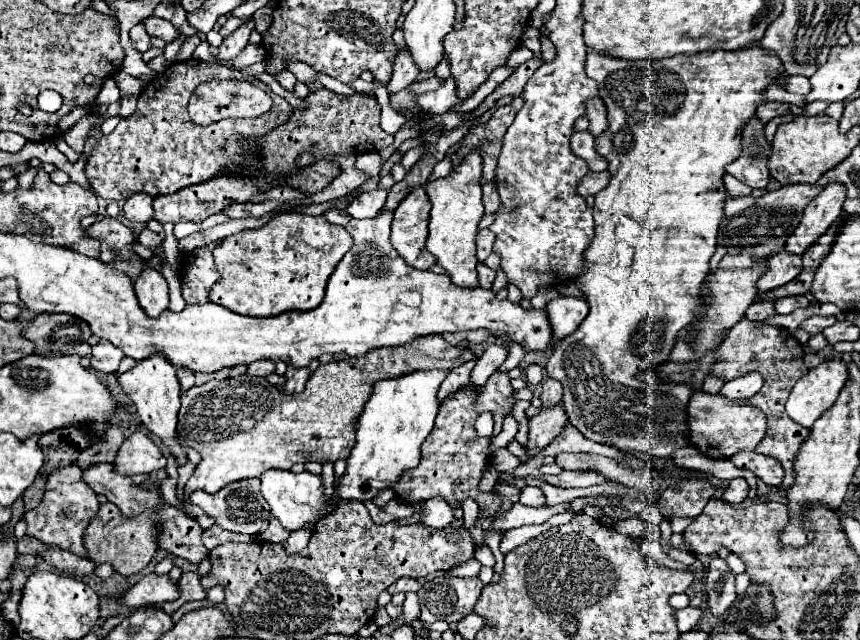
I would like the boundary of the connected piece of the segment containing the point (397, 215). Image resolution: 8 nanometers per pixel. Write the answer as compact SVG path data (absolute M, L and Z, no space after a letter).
M416 187L394 211L392 245L400 257L414 269L430 269L436 259L426 251L430 199L422 187Z

